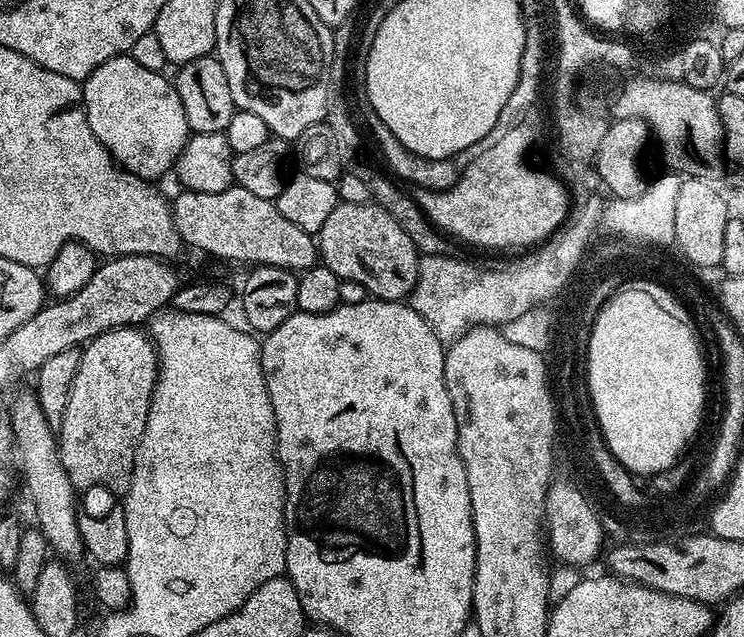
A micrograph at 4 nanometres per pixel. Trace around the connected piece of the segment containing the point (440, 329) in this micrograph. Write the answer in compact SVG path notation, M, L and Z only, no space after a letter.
M594 193L584 203L577 205L571 216L561 224L548 239L537 245L533 250L523 253L519 259L510 258L506 261L498 258L486 264L478 264L462 259L462 256L428 255L421 257L419 264L418 282L410 297L410 306L420 317L425 318L428 325L434 330L439 339L446 344L452 343L467 332L469 328L487 324L489 326L503 326L526 314L537 301L563 291L566 282L577 273L584 250L587 248L590 237L602 228L602 214L605 208L605 199L601 193Z

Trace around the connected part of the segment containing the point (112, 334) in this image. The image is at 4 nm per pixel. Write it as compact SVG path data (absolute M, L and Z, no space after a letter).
M139 327L115 328L83 345L78 374L70 386L66 414L62 414L62 426L58 430L60 461L73 488L105 488L106 491L117 494L128 491L134 470L136 444L144 433L152 392L156 389L157 371L156 346L147 331Z

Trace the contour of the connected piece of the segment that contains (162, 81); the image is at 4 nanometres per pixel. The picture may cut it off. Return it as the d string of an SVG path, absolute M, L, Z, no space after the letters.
M130 54L110 58L110 62L102 62L98 70L94 70L82 81L84 94L84 109L86 118L90 122L90 130L94 138L102 147L112 155L113 160L143 180L159 181L159 176L164 176L176 167L176 160L186 146L190 129L186 122L186 110L182 110L182 102L178 98L176 89L167 75L146 70L146 66L138 66Z

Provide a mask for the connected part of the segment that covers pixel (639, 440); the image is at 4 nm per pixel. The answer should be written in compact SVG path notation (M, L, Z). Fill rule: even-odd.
M638 294L631 296L613 295L597 314L592 333L589 334L586 361L587 395L590 397L590 408L594 413L599 434L603 436L605 443L616 456L616 459L632 474L641 472L644 478L648 478L655 472L664 471L668 467L674 466L685 455L683 454L684 447L687 446L688 439L699 430L700 419L704 416L704 355L703 351L696 352L692 349L692 340L688 340L686 334L682 330L678 330L678 326L674 322L668 320L668 316L660 313L660 308L655 308L651 302L647 303L644 299L638 298Z

